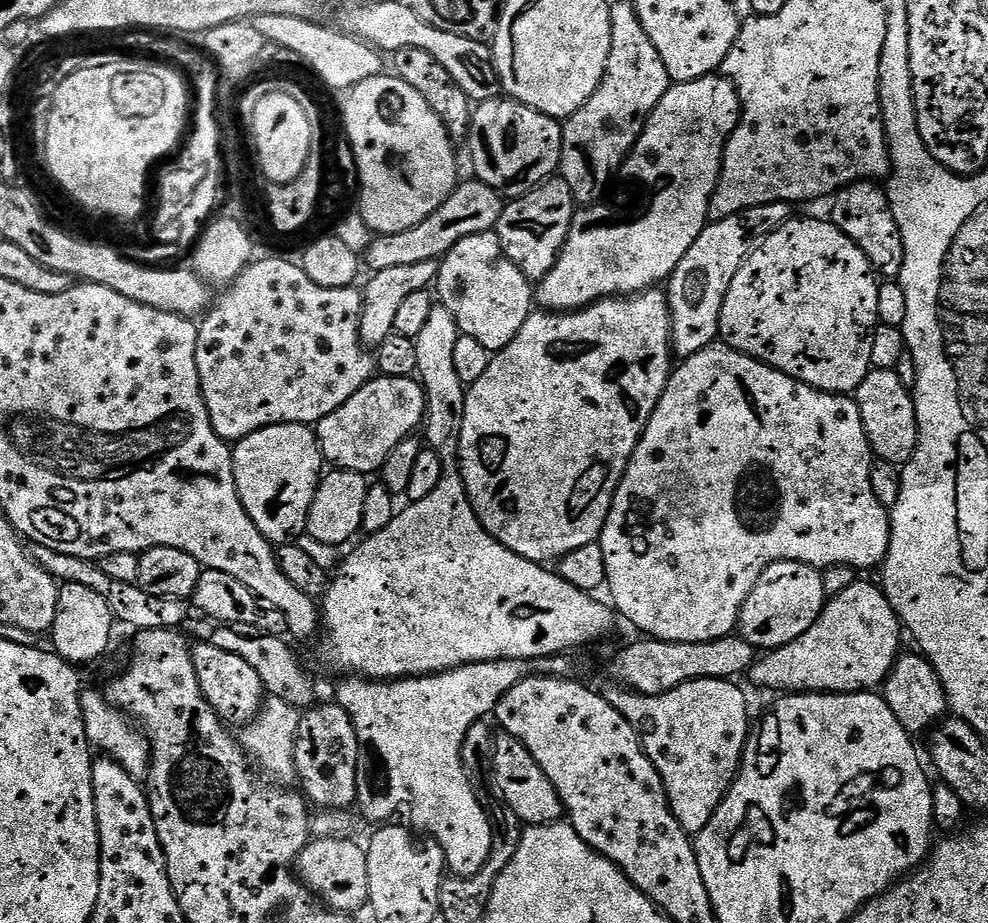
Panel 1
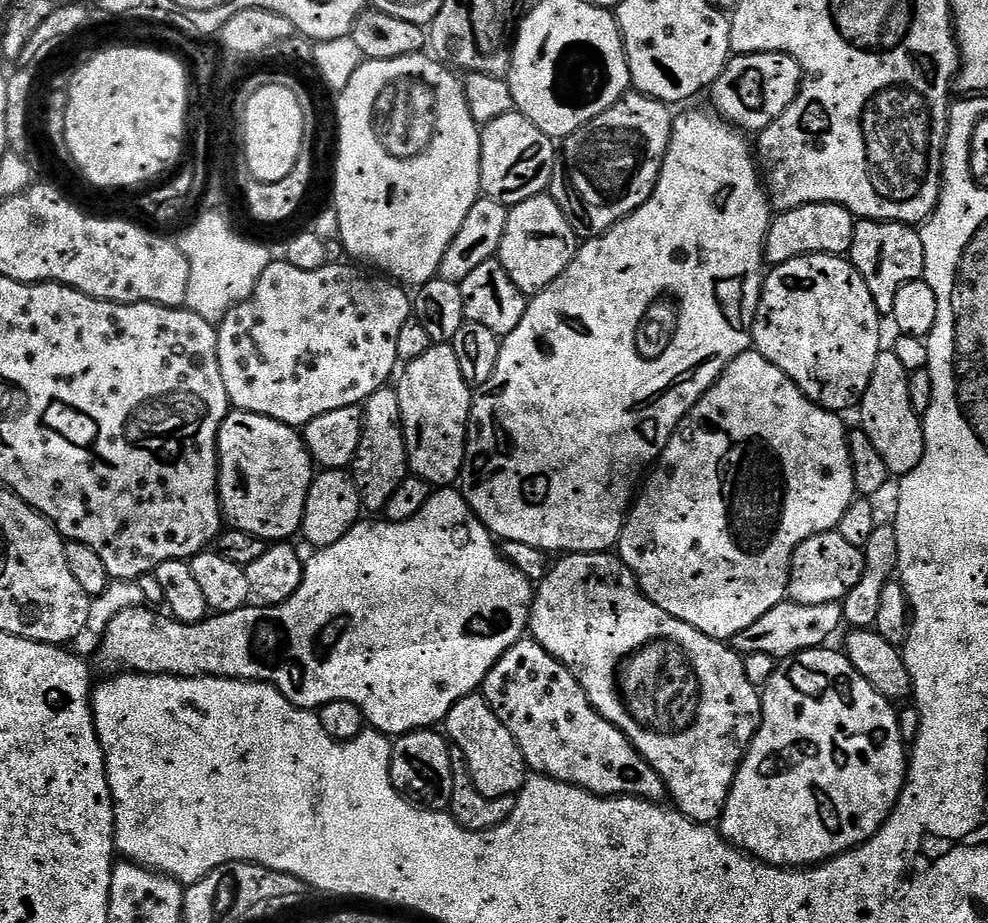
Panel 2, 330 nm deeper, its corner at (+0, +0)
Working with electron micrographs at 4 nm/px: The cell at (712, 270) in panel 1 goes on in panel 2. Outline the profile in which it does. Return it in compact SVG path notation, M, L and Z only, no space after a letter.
M803 204L773 219L764 243L764 259L769 265L785 264L795 256L843 256L852 250L858 220L840 204Z

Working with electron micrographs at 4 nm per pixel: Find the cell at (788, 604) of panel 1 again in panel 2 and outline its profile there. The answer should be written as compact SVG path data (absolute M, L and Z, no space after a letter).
M839 530L814 534L794 550L787 599L802 606L840 604L864 573L864 550L846 542Z

